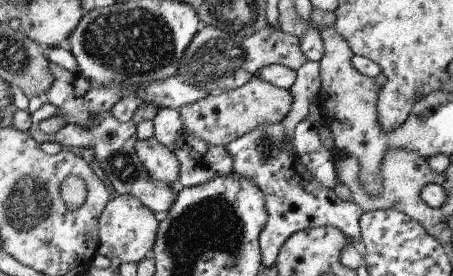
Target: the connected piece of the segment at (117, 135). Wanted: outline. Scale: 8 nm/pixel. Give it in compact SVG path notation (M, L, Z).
M45 102L41 108L31 113L32 124L28 131L37 143L58 142L63 147L92 148L96 160L101 164L102 170L106 174L106 178L112 182L112 186L118 194L132 194L132 196L140 199L144 206L150 207L156 213L170 212L179 196L178 188L171 186L170 183L160 182L159 179L154 179L148 174L147 168L135 151L135 144L139 138L137 124L134 124L133 121L120 122L110 111L101 115L98 126L82 128L82 126L76 126L74 123L68 123L64 124L61 130L54 134L40 131L40 123L56 116L57 110L58 108L54 104Z

